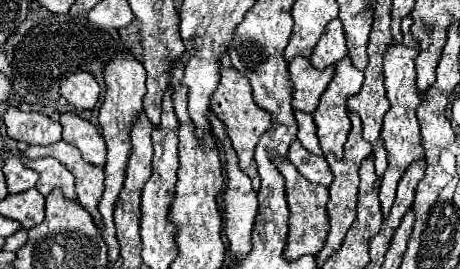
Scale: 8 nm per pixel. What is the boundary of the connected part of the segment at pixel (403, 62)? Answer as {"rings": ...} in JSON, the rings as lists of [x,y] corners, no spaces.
{"rings":[[[405,17],[401,31],[403,31],[403,43],[401,45],[389,45],[387,53],[385,53],[385,61],[383,61],[383,73],[385,73],[385,89],[387,89],[387,99],[391,103],[391,109],[385,113],[383,117],[383,143],[387,149],[387,171],[383,173],[383,181],[381,181],[381,193],[379,193],[379,201],[381,201],[381,211],[383,217],[389,217],[393,199],[395,199],[395,191],[397,185],[403,177],[403,173],[409,169],[411,163],[425,159],[423,149],[421,149],[421,137],[419,137],[419,123],[417,123],[417,107],[421,103],[421,97],[417,93],[415,87],[415,59],[419,55],[419,45],[413,39],[409,27],[411,27],[413,19]]]}

